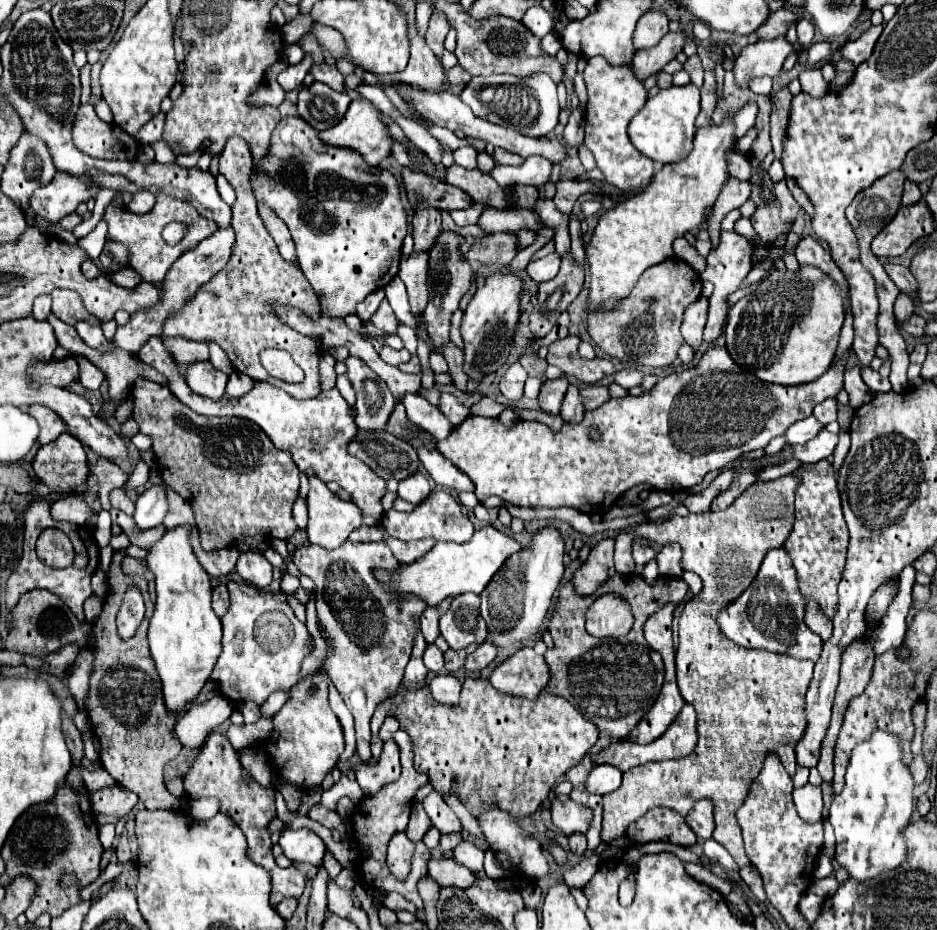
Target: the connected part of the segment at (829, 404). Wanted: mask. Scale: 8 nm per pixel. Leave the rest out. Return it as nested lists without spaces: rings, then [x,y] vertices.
[[[823,400],[819,402],[815,408],[813,408],[813,416],[823,424],[827,426],[829,422],[837,420],[837,400]]]

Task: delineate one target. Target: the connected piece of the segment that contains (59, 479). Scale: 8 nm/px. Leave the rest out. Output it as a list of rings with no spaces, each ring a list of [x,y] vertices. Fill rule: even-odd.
[[[63,432],[57,440],[39,448],[33,472],[53,492],[83,492],[89,474],[83,444],[69,432]]]

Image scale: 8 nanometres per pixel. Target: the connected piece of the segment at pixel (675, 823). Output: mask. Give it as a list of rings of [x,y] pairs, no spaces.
[[[667,808],[651,810],[645,818],[631,824],[631,830],[627,832],[627,836],[635,840],[637,844],[663,840],[663,842],[671,842],[671,844],[687,848],[697,842],[697,836],[687,826],[685,818]]]

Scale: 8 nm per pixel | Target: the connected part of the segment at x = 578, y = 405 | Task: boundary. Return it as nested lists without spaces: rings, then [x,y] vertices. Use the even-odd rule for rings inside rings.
[[[571,384],[567,388],[567,394],[565,394],[563,404],[561,404],[561,416],[565,422],[581,422],[583,414],[585,414],[585,406],[583,406],[579,388],[575,384]]]

